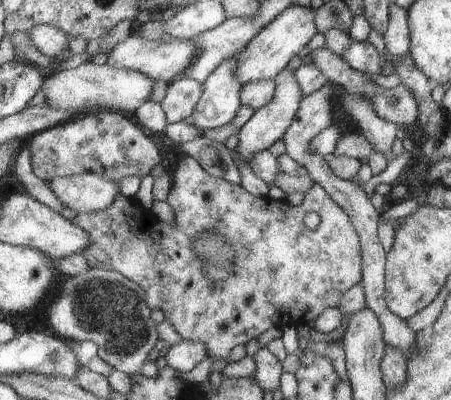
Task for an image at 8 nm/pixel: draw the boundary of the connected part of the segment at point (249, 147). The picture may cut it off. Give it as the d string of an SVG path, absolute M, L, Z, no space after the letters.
M286 68L280 75L277 75L275 83L277 83L277 87L273 99L267 105L256 109L253 117L238 131L239 145L237 145L237 151L239 151L239 157L246 162L253 153L268 149L275 141L283 138L285 131L292 125L296 119L296 114L299 113L297 107L300 107L299 101L303 101L303 95L301 95L297 79L295 79L295 71Z

